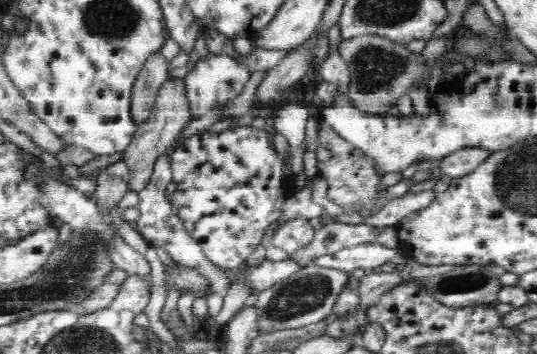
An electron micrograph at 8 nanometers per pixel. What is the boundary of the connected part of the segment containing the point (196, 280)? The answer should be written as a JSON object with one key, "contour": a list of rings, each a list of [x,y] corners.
{"contour":[[[174,261],[176,267],[164,267],[164,283],[167,289],[174,287],[178,293],[181,295],[186,295],[186,293],[192,293],[195,300],[204,300],[213,291],[213,283],[209,277],[203,275],[197,267],[186,267],[177,261]]]}

